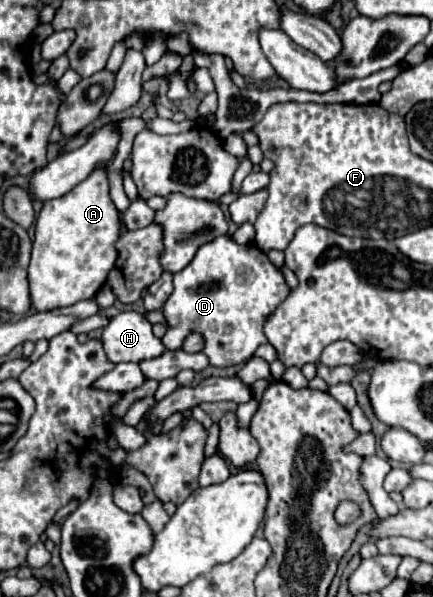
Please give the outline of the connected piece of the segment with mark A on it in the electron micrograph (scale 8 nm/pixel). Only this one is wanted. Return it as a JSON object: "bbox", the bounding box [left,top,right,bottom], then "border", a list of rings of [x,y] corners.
{"bbox":[28,168,120,312],"border":[[[98,168],[94,170],[84,182],[74,186],[72,192],[54,198],[50,202],[44,202],[42,212],[36,218],[36,240],[32,248],[32,260],[28,268],[28,282],[30,282],[30,296],[32,304],[38,312],[48,312],[54,308],[64,308],[72,306],[80,300],[94,298],[94,294],[100,290],[104,284],[110,268],[114,266],[114,240],[120,236],[120,220],[118,220],[118,210],[114,202],[110,200],[108,192],[108,178],[106,170]]]}

